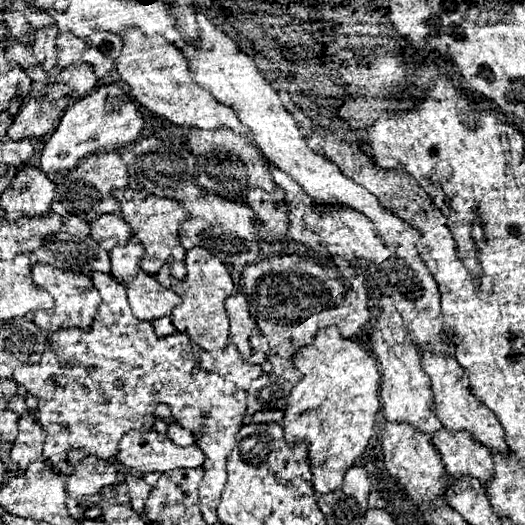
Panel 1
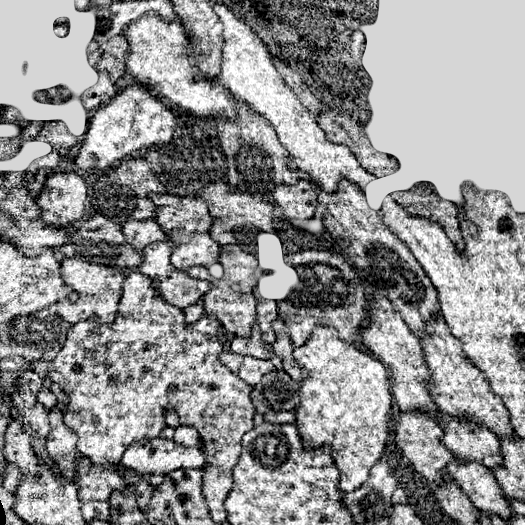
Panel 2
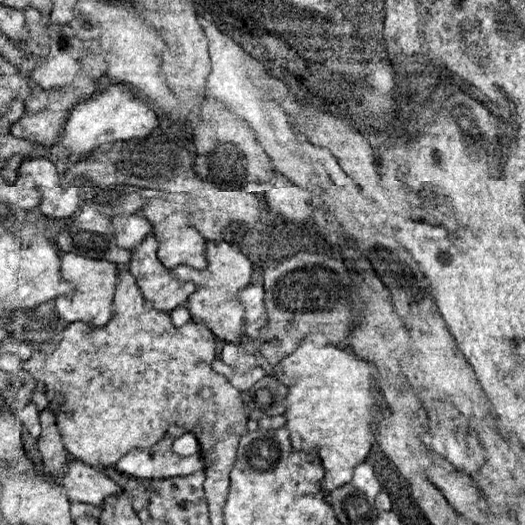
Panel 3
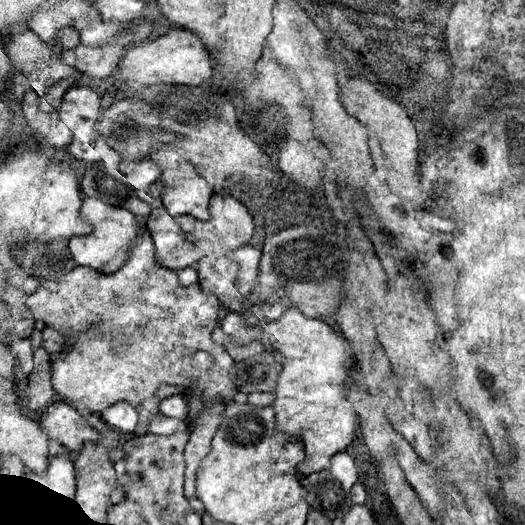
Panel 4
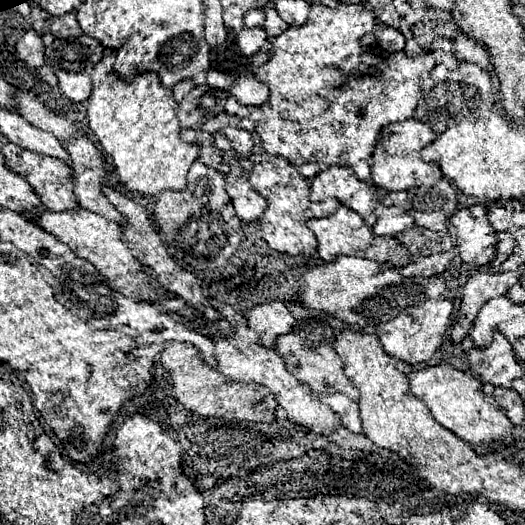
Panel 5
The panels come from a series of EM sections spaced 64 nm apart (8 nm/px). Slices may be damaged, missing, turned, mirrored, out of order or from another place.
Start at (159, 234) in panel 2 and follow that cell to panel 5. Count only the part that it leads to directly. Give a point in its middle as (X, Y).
(392, 221)

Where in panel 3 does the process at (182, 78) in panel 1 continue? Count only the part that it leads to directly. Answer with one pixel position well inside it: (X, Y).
(132, 47)

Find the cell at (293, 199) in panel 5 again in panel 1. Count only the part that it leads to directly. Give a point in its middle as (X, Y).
(202, 314)

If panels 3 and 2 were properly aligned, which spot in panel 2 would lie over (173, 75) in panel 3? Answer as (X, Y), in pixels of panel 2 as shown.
(191, 64)

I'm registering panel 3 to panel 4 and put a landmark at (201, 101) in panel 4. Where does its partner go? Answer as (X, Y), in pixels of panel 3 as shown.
(153, 151)

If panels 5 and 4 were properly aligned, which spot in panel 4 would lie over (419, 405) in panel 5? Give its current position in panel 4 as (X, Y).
(213, 0)

